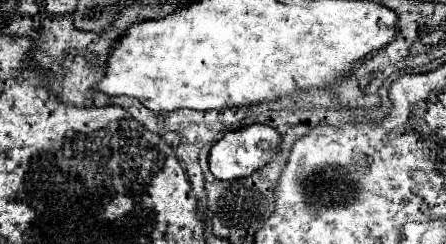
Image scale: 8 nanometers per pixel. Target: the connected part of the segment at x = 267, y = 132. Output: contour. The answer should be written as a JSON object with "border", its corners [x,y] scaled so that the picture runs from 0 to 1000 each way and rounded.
{"border":[[[558,512],[549,529],[509,545],[491,586],[478,594],[478,611],[469,627],[473,709],[496,742],[518,742],[518,734],[554,725],[567,701],[581,701],[585,684],[594,684],[594,668],[603,668],[603,652],[612,652],[608,619],[585,611],[585,578],[608,578],[612,594],[626,594],[630,586],[630,545],[612,520],[603,520],[603,512]]]}

